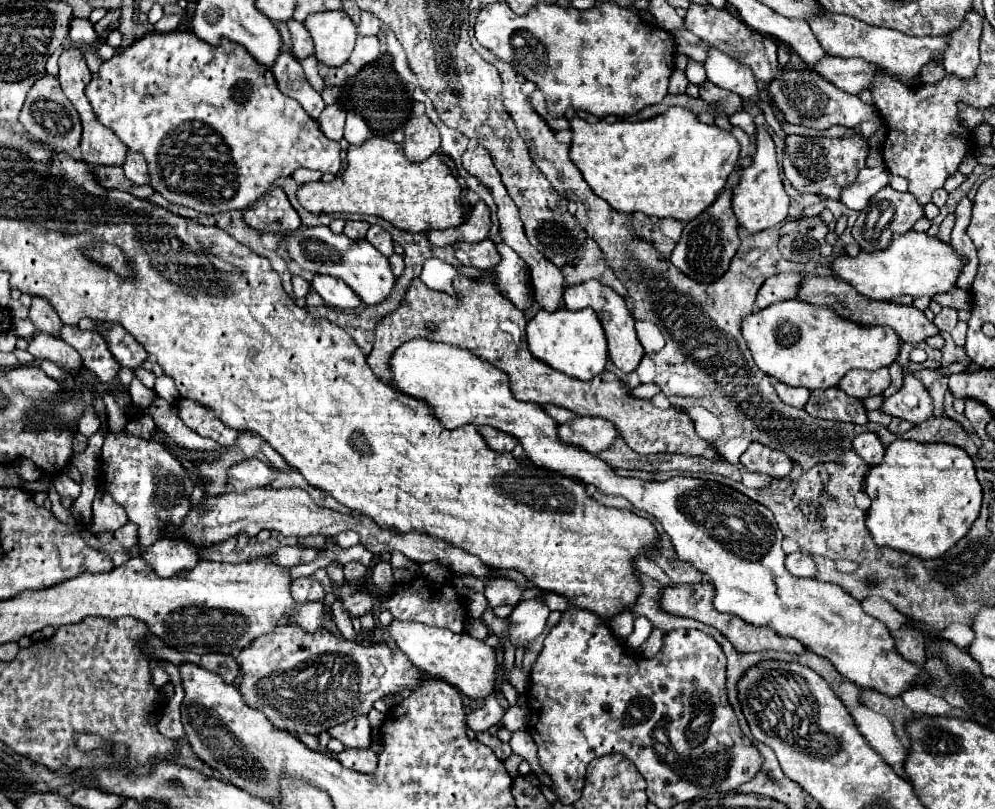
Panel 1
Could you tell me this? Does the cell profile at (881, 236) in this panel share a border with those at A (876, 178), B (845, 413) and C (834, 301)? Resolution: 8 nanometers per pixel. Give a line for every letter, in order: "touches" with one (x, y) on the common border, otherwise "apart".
A: touches (872, 196)
B: apart
C: apart

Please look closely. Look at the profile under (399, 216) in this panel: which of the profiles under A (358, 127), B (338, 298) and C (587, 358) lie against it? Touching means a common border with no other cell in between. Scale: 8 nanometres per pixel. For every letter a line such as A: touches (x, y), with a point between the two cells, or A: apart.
A: touches (361, 142)
B: apart
C: apart

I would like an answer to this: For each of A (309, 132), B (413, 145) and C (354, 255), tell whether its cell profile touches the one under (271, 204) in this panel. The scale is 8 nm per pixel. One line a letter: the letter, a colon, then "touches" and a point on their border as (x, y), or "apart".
A: touches (264, 193)
B: apart
C: touches (288, 232)

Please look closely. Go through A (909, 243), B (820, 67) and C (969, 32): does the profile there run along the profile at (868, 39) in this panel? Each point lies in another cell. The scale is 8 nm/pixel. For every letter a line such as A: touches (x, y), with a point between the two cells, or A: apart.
A: apart
B: touches (854, 57)
C: touches (946, 48)

